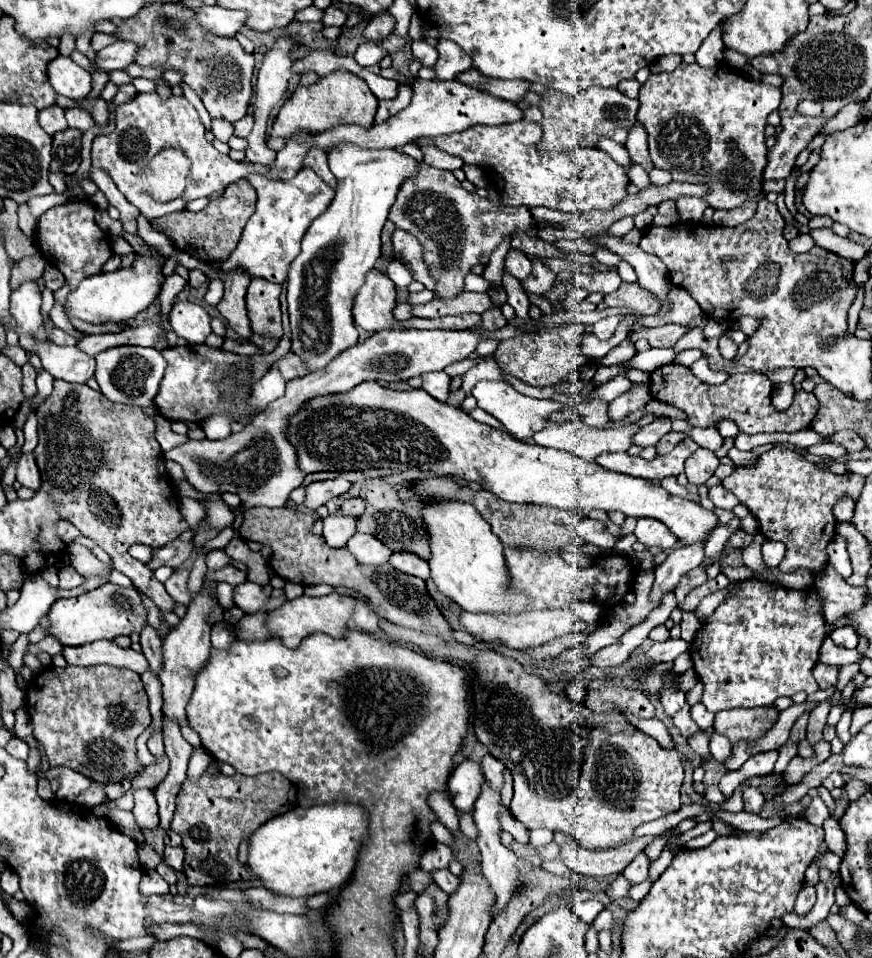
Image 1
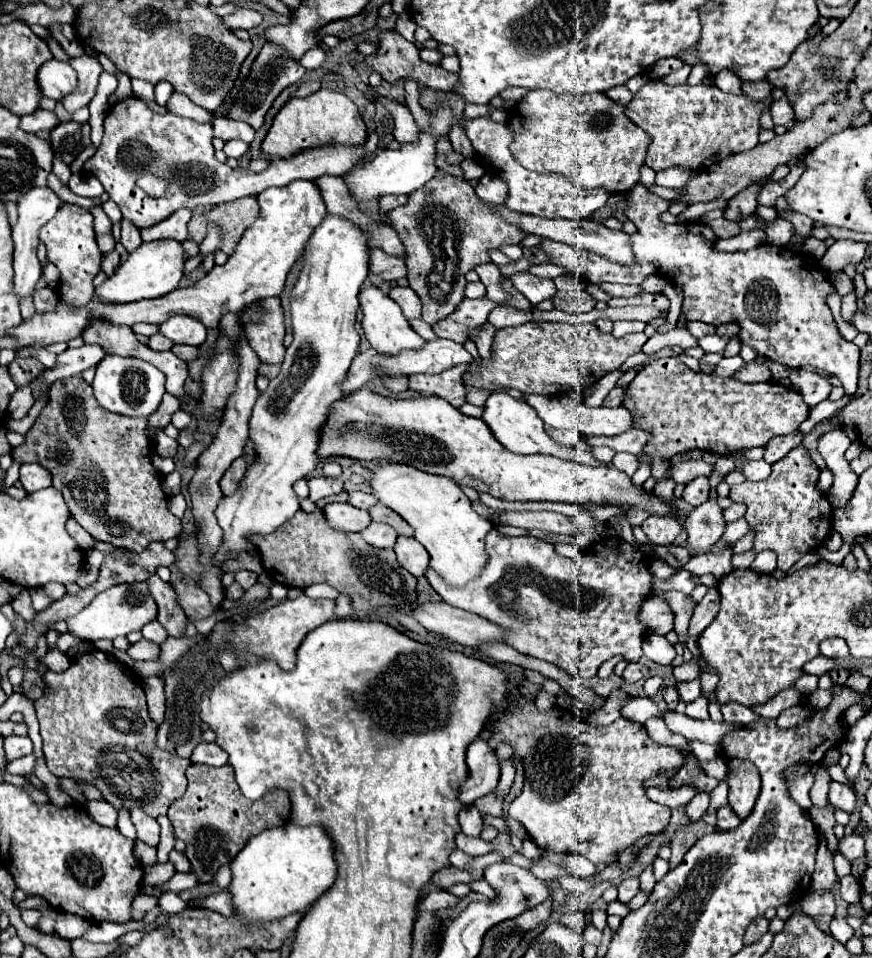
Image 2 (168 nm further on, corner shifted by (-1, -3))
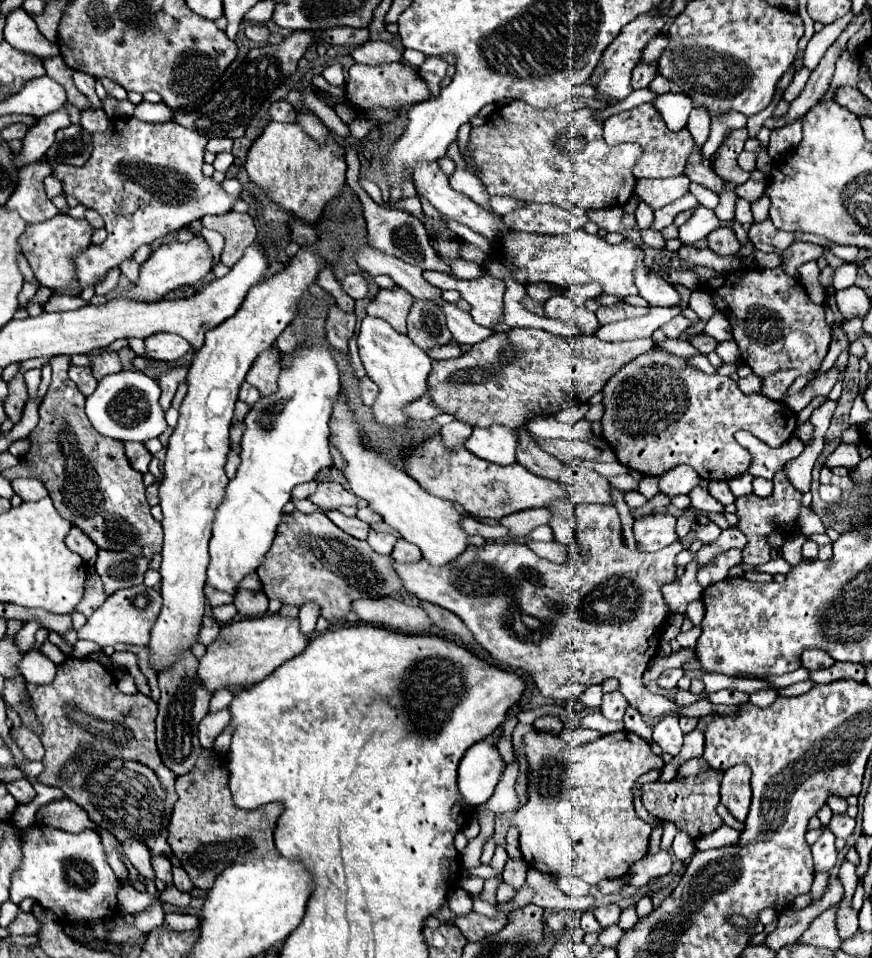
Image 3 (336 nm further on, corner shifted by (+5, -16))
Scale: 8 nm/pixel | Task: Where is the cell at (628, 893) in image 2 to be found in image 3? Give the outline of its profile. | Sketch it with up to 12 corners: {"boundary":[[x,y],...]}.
{"boundary":[[608,904],[592,912],[600,926],[618,924],[620,906]]}

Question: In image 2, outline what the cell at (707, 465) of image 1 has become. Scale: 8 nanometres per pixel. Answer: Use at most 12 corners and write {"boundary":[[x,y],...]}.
{"boundary":[[708,477],[692,479],[684,501],[702,505],[710,497]]}

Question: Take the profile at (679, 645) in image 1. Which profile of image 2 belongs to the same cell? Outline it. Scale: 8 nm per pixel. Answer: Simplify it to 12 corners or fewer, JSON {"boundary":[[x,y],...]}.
{"boundary":[[628,663],[622,677],[636,683],[650,675],[644,663]]}

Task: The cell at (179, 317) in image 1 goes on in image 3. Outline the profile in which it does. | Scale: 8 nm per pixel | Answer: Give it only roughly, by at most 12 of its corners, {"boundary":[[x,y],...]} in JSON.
{"boundary":[[152,334],[144,340],[152,360],[174,362],[190,344],[178,334]]}

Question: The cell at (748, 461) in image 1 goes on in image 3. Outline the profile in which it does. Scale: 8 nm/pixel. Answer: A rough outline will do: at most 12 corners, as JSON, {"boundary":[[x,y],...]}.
{"boundary":[[754,478],[754,494],[766,498],[772,494],[772,482]]}

